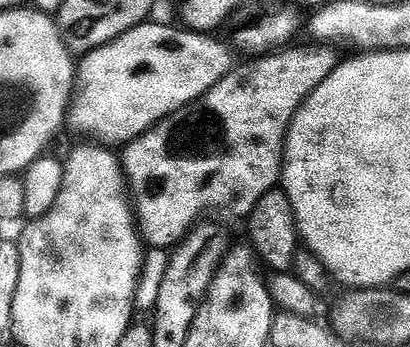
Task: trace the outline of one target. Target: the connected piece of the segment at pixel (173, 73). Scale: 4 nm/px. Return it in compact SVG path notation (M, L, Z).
M146 21L139 26L132 26L130 29L124 30L113 42L105 44L103 47L96 47L88 50L87 55L83 60L78 60L77 71L79 67L79 76L74 76L73 83L79 86L79 92L74 92L73 98L69 103L69 123L70 126L80 127L83 131L88 131L92 135L92 140L98 141L103 145L115 145L111 143L119 143L118 145L126 145L135 139L139 135L144 135L150 127L154 127L156 123L159 123L162 119L168 119L170 115L174 115L183 110L185 107L191 106L192 103L196 103L202 95L206 95L209 89L213 89L226 75L230 75L233 70L233 64L231 64L232 48L226 43L218 43L217 40L211 39L210 34L200 33L198 31L188 31L186 29L180 29L175 27L162 27L159 23L153 23L154 21Z

